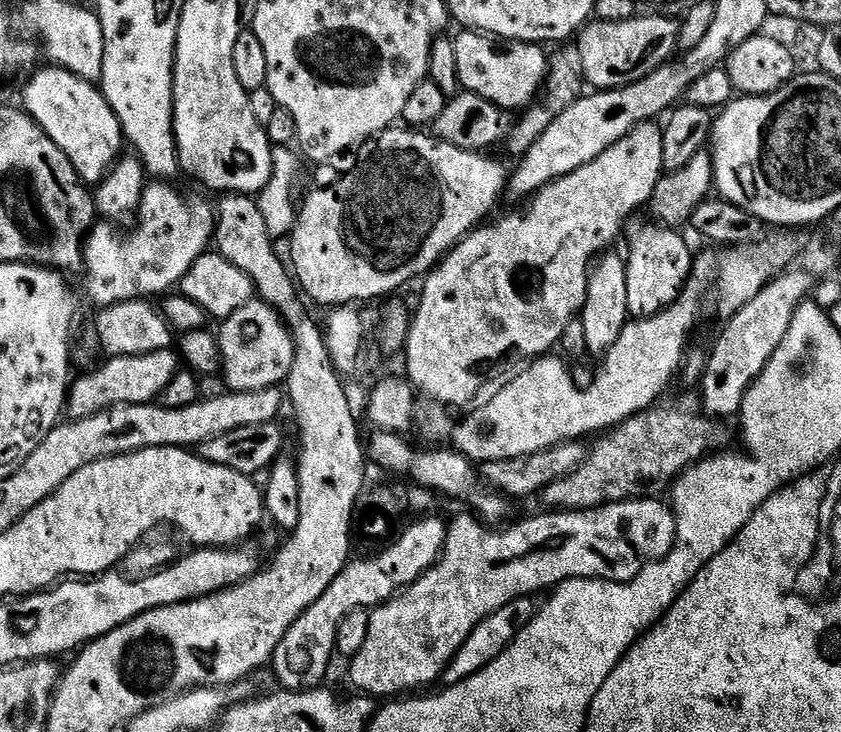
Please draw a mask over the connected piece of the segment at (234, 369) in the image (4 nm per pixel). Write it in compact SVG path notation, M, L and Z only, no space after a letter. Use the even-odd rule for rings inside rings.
M254 298L219 327L222 375L231 391L257 392L285 383L294 363L294 342L288 324L275 308L259 298Z

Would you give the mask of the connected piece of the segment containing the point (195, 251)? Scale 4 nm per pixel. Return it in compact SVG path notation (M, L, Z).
M152 182L145 187L142 194L142 202L140 203L140 210L138 213L138 219L135 221L132 233L127 236L124 232L119 232L117 225L112 222L100 222L93 227L92 231L88 233L86 237L86 249L85 249L85 267L86 272L88 268L88 296L94 303L100 304L99 306L107 306L109 304L121 304L123 300L138 300L141 298L156 298L161 294L167 293L169 290L175 289L179 285L180 280L190 270L190 266L194 266L194 262L198 262L198 258L205 255L213 247L214 237L216 234L216 214L214 211L214 204L208 200L203 200L200 196L183 196L176 188L171 188L171 183L168 182Z

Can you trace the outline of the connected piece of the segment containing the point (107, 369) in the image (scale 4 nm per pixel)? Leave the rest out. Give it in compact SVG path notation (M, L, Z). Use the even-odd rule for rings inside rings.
M172 348L141 356L114 356L103 361L100 369L85 371L71 381L66 397L69 417L97 416L102 410L116 404L150 404L163 397L170 378L178 370L178 356Z

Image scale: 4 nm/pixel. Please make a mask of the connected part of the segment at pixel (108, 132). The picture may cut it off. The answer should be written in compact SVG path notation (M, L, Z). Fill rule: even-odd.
M47 67L27 77L23 85L23 111L64 151L66 158L70 158L85 185L95 186L110 175L122 155L120 144L125 143L125 138L118 118L93 81L83 80L65 68Z

